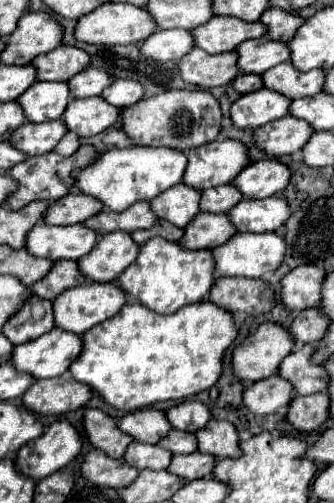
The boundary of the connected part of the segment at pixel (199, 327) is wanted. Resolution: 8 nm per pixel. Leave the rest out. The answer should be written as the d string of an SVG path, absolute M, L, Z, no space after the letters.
M208 300L182 306L168 316L158 316L142 304L126 304L112 320L82 334L82 352L68 372L116 410L130 412L156 402L186 400L216 384L222 356L236 334L230 312Z

